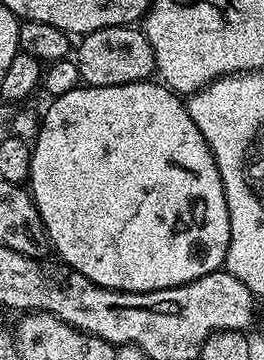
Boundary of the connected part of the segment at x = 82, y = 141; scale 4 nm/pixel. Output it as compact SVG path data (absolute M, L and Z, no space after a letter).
M160 81L111 85L110 87L86 87L82 85L71 89L71 93L63 93L62 95L56 96L50 103L53 104L51 104L46 111L44 109L43 114L40 116L41 128L38 129L38 135L31 143L33 156L31 157L31 169L29 170L27 187L33 196L33 200L37 206L37 212L45 226L45 231L49 234L49 242L52 250L55 252L55 255L57 251L56 258L60 260L60 262L66 263L71 269L75 269L79 273L83 273L83 277L95 281L95 285L106 287L112 291L158 291L159 289L167 289L168 287L178 287L179 285L187 285L207 273L219 271L224 268L227 249L231 241L231 217L227 213L227 197L223 193L223 181L219 177L219 169L215 165L215 157L211 153L211 149L207 145L203 133L199 133L199 125L195 125L195 121L191 121L191 113L189 112L186 100L182 98L178 92L170 91L169 88Z

